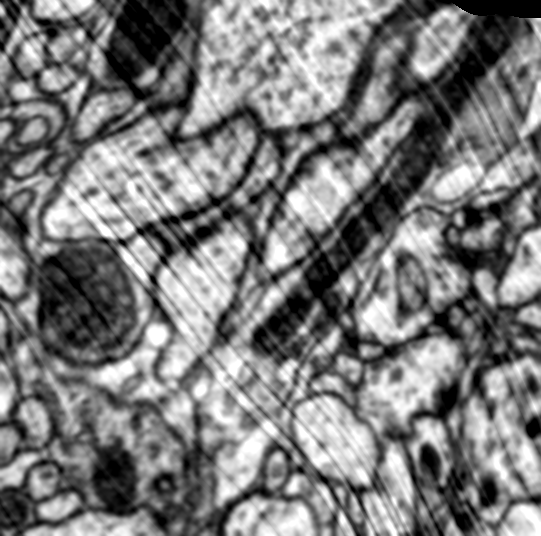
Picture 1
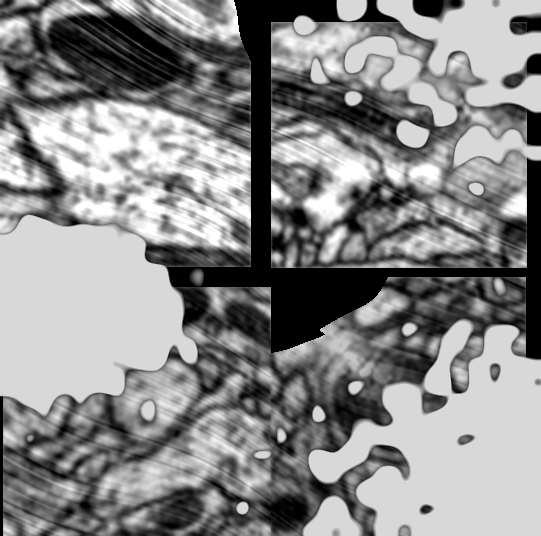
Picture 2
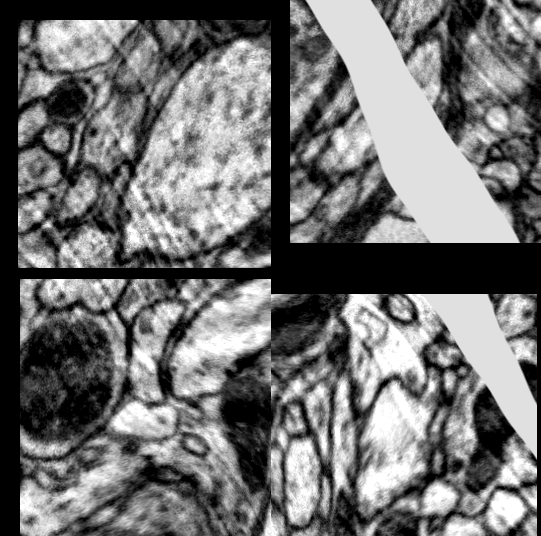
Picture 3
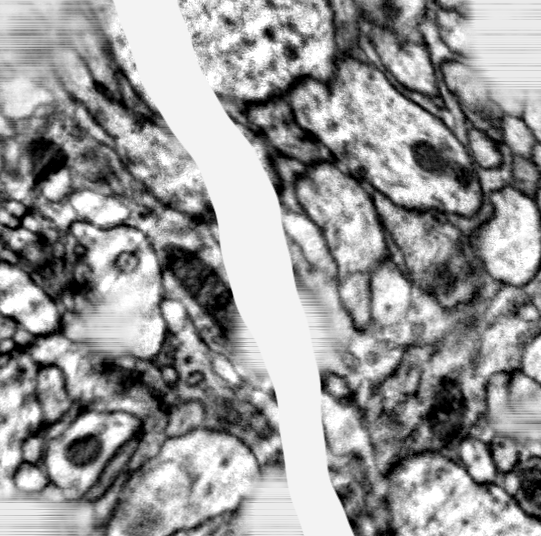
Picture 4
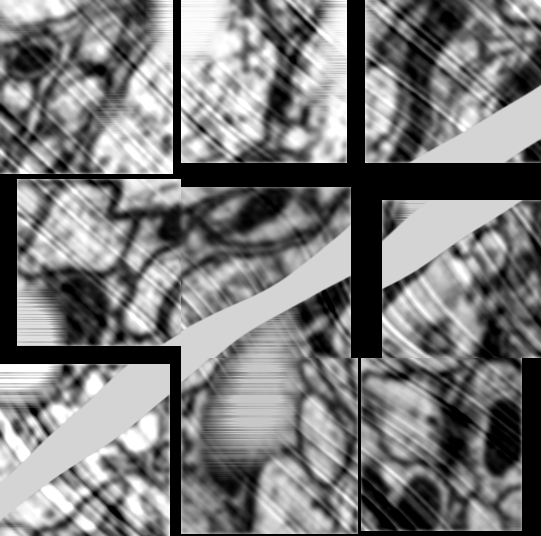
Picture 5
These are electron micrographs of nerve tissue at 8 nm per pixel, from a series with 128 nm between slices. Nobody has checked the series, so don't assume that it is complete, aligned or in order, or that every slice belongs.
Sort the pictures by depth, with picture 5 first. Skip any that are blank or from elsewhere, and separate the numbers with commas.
5, 3, 2, 1, 4

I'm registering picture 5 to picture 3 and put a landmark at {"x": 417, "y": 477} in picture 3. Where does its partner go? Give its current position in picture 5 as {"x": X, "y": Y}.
{"x": 436, "y": 450}

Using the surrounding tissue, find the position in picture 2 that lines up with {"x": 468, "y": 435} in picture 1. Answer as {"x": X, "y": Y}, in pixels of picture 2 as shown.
{"x": 238, "y": 535}

